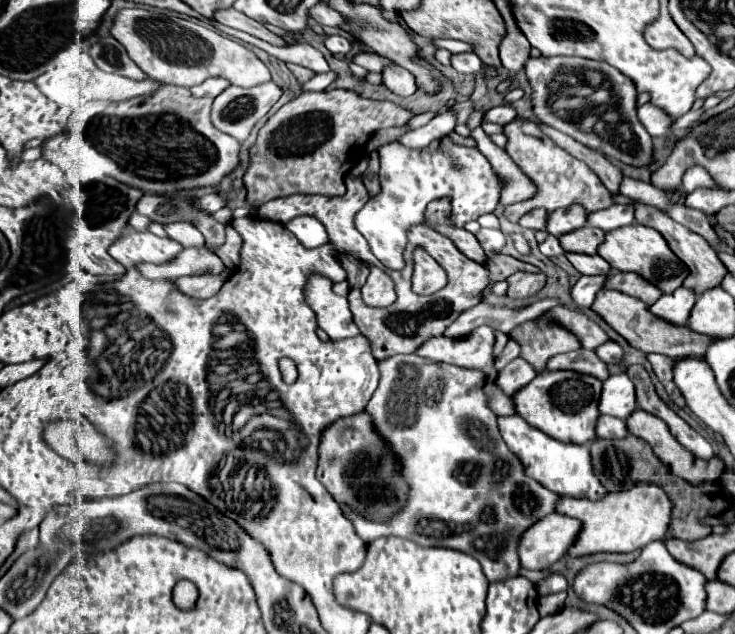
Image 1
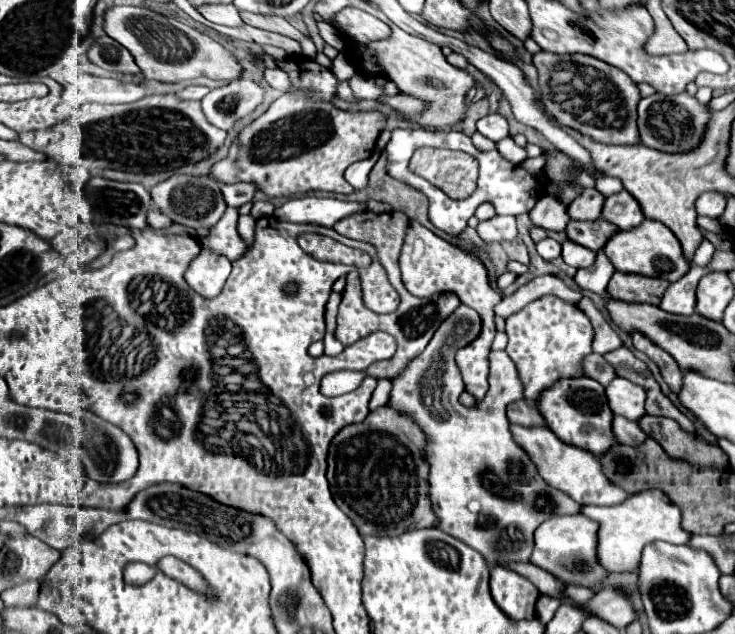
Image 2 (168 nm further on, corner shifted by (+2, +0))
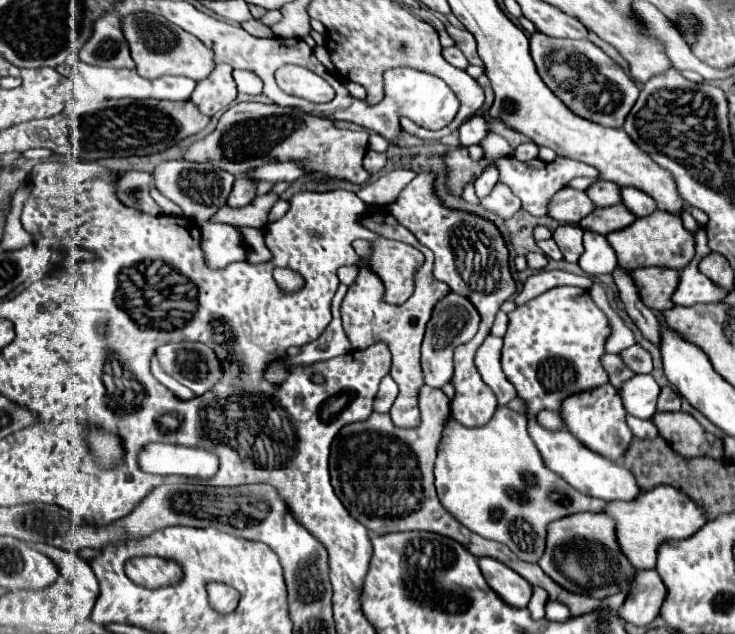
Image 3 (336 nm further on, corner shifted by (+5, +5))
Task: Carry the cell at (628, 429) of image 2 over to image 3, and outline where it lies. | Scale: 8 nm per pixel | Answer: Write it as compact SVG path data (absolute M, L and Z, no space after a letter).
M627 415L627 425L629 425L629 429L633 431L633 435L637 439L655 439L655 437L659 437L659 431L653 425L653 421L641 421L633 415Z

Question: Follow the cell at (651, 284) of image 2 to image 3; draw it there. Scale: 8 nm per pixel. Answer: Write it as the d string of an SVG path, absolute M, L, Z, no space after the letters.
M645 267L645 269L635 269L633 277L637 277L637 285L641 285L641 297L645 297L645 303L651 309L665 311L675 307L671 297L679 283L677 269Z

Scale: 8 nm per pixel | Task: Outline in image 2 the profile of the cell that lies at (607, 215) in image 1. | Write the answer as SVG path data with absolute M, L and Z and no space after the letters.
M622 190L620 194L612 194L604 200L600 218L614 224L618 230L630 230L644 220L644 214L638 202L626 190Z

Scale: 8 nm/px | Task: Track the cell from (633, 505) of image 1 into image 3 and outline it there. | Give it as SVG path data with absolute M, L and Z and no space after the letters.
M659 485L657 489L641 493L637 501L613 501L605 513L617 521L617 541L621 551L633 565L637 565L637 569L655 569L657 549L661 543L669 539L687 539L707 523L705 509L689 499L683 491L669 485Z

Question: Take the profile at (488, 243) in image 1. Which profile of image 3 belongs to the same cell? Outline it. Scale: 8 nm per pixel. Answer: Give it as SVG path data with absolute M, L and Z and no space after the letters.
M497 183L495 189L481 199L483 207L495 211L497 215L509 219L513 217L519 209L521 209L521 201L517 201L517 197L513 195L513 191L505 185L505 183Z

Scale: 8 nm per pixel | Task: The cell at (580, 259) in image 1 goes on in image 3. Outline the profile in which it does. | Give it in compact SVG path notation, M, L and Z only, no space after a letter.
M559 225L553 233L555 243L559 245L565 261L577 263L583 253L583 229L579 225Z

